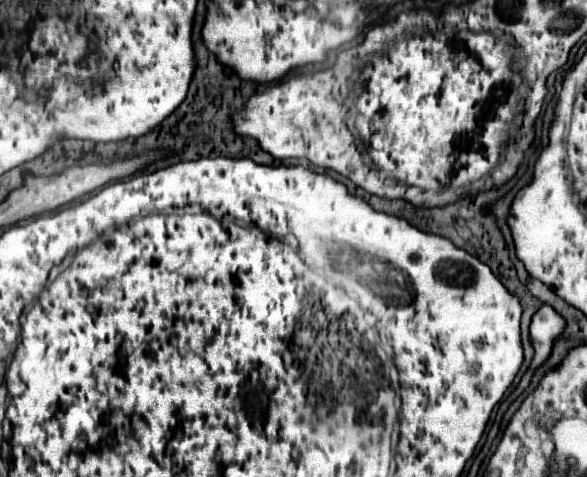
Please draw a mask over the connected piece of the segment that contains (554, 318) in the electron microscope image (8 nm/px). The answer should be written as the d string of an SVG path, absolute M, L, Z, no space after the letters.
M542 306L534 314L530 334L532 334L532 344L534 344L536 354L534 354L534 360L531 361L516 389L525 390L529 387L534 370L550 358L554 342L562 336L562 330L566 330L566 322L560 318L560 314L552 306Z

